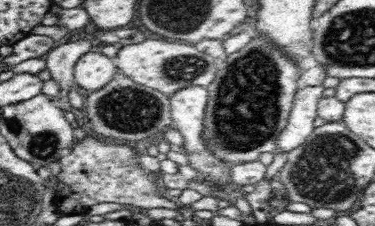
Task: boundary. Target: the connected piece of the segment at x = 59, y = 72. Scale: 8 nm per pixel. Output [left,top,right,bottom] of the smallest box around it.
[46,37,93,110]

